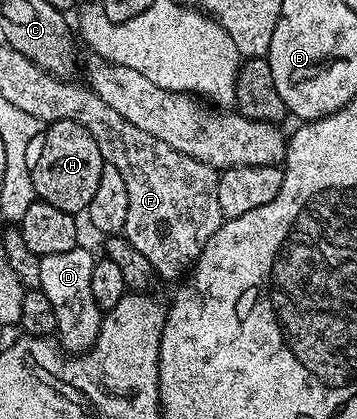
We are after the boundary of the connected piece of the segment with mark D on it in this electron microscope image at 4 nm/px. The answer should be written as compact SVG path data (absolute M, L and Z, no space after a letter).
M85 245L68 249L68 253L52 253L40 258L40 290L48 297L48 301L52 301L58 326L56 339L66 353L78 353L89 348L100 333L104 313L96 305L96 297L92 297L95 258L95 252L90 252Z

